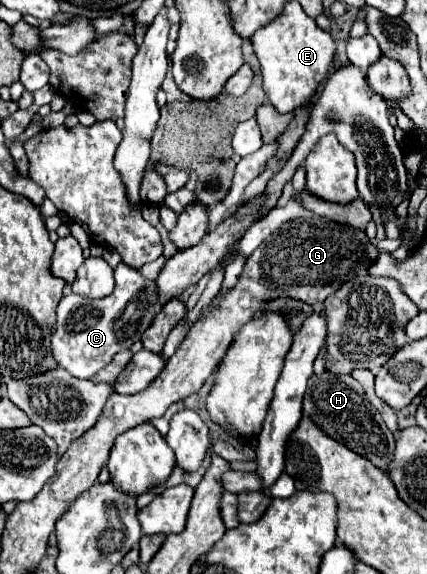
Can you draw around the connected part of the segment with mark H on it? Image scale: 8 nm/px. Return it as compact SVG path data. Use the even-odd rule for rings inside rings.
M328 371L314 373L308 381L308 389L304 395L304 415L318 423L332 439L366 457L382 471L388 471L396 447L394 435L388 431L380 413L366 399L362 385L352 375L334 375Z

